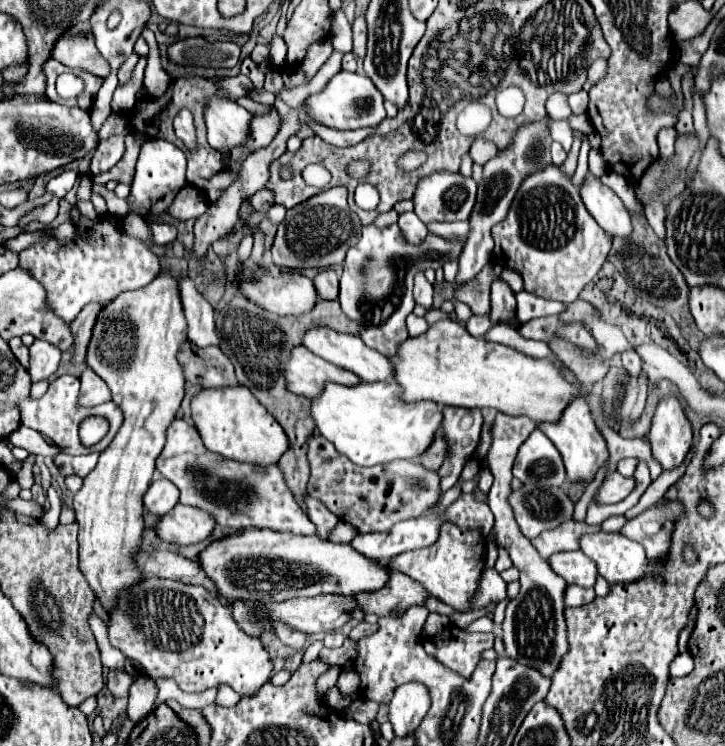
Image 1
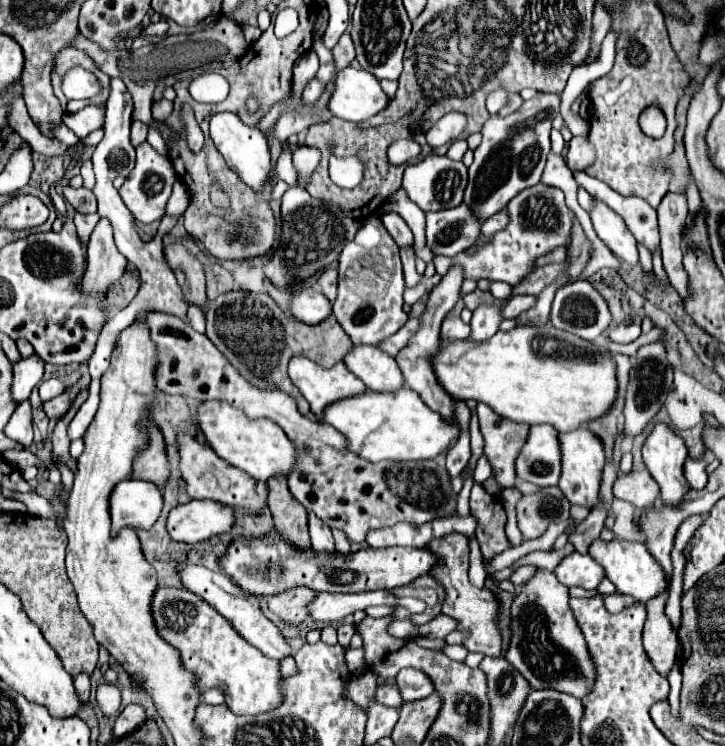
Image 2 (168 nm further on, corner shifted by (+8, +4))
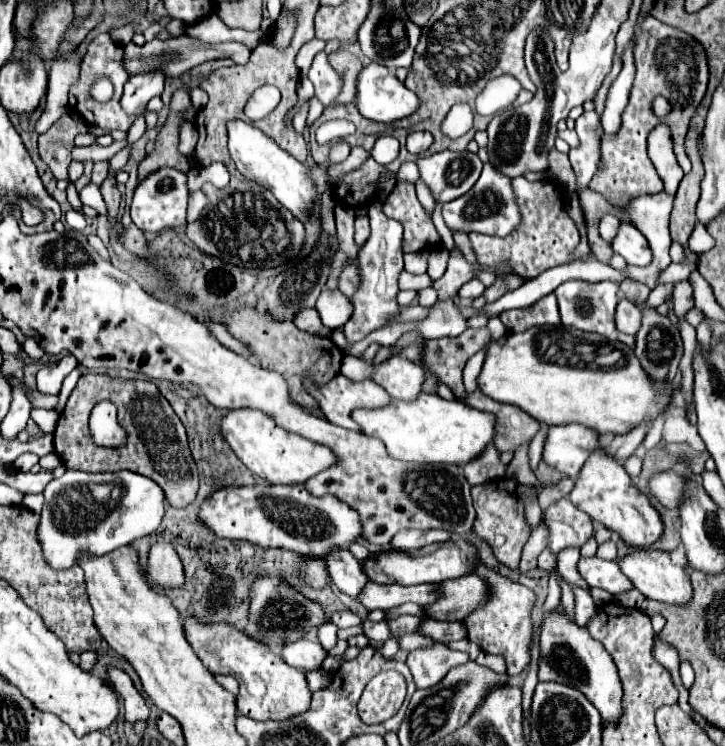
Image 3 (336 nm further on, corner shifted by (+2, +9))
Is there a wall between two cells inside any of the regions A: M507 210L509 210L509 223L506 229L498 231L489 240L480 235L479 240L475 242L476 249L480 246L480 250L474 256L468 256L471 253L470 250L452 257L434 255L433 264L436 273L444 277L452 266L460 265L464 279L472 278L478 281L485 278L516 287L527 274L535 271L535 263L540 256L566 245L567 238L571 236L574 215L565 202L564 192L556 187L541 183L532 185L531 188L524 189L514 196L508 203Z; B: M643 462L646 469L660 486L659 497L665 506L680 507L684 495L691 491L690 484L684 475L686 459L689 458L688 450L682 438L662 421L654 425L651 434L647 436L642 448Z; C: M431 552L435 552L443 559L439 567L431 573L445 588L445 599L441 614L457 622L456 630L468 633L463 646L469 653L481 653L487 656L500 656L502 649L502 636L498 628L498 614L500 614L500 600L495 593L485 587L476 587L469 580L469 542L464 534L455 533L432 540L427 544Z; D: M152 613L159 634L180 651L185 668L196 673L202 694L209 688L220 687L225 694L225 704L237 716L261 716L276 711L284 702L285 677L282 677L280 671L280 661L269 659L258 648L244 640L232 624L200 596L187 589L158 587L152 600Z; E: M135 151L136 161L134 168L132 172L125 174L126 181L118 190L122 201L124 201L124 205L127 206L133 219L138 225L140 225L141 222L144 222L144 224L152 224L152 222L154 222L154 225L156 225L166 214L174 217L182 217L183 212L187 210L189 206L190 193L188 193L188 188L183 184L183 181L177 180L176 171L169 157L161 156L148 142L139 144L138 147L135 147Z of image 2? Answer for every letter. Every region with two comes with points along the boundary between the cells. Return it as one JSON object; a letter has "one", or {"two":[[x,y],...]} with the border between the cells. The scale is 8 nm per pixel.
{"A":"one","B":"one","C":"one","D":"one","E":{"two":[[176,178],[172,184],[171,194],[166,202],[166,213]]}}

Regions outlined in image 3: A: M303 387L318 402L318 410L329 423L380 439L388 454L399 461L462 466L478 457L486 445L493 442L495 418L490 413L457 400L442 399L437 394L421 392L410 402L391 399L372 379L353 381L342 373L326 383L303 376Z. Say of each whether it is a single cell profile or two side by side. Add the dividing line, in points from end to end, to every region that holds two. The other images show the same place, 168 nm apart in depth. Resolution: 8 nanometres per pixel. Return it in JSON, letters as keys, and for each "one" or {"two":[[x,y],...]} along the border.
{"A":{"two":[[391,400],[384,406],[356,408],[350,414],[350,417],[361,430]]}}

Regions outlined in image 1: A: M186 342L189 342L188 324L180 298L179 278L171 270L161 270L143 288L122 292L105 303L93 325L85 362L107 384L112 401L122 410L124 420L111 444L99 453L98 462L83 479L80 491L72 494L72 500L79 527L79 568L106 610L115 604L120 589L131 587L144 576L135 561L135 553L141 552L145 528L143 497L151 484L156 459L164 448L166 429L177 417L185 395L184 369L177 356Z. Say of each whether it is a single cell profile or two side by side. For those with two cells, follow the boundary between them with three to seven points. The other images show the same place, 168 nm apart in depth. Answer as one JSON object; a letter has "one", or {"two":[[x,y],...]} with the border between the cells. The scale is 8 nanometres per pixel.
{"A":"one"}

